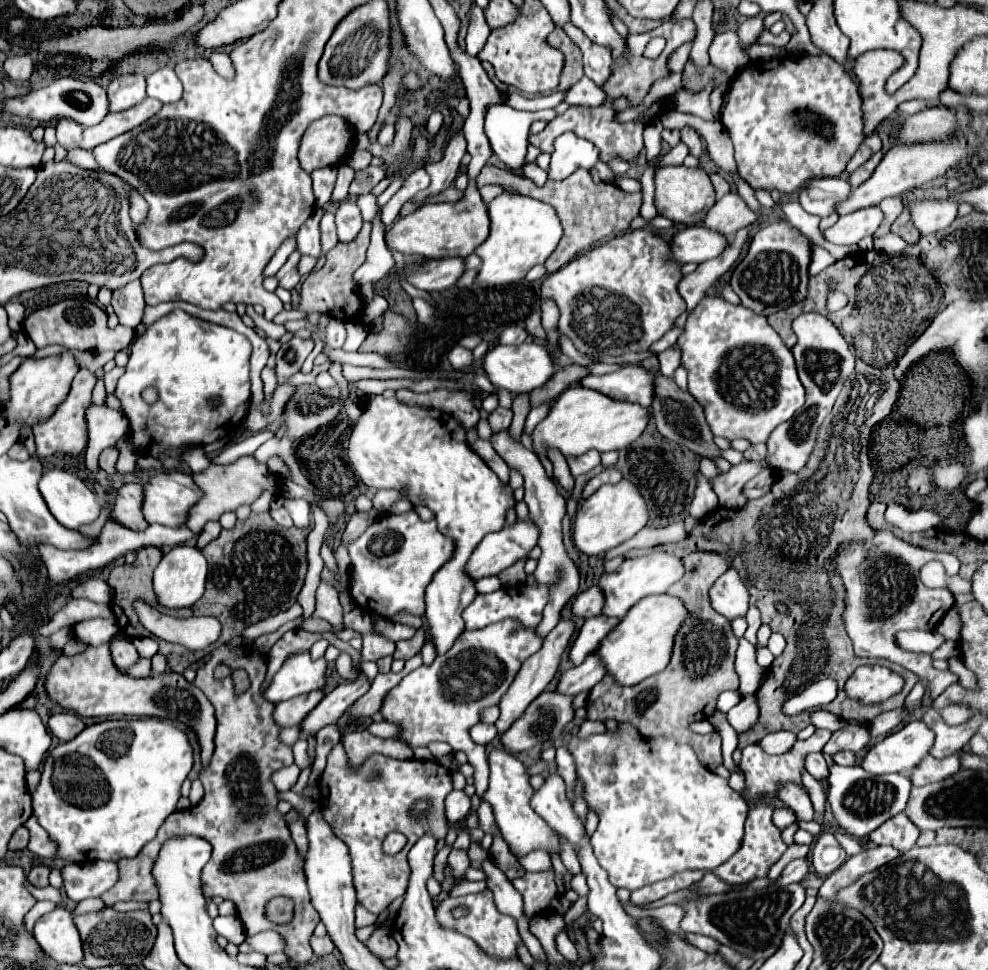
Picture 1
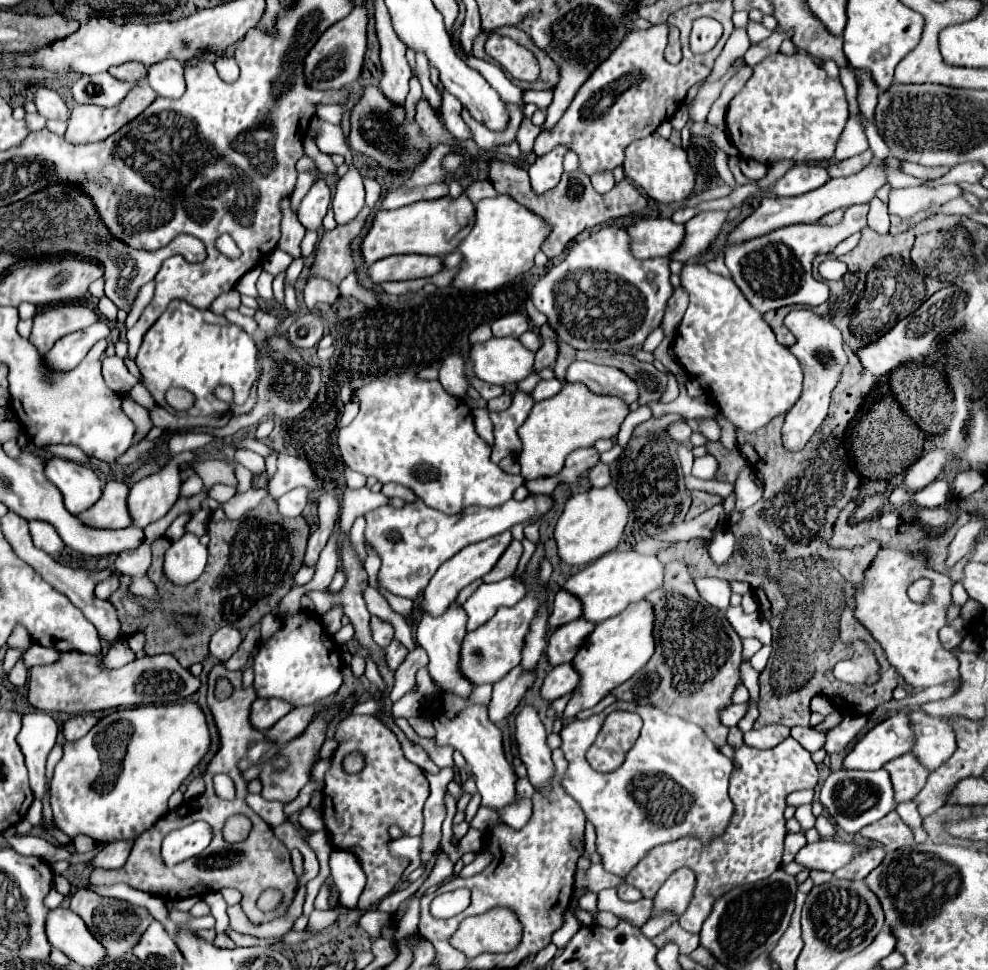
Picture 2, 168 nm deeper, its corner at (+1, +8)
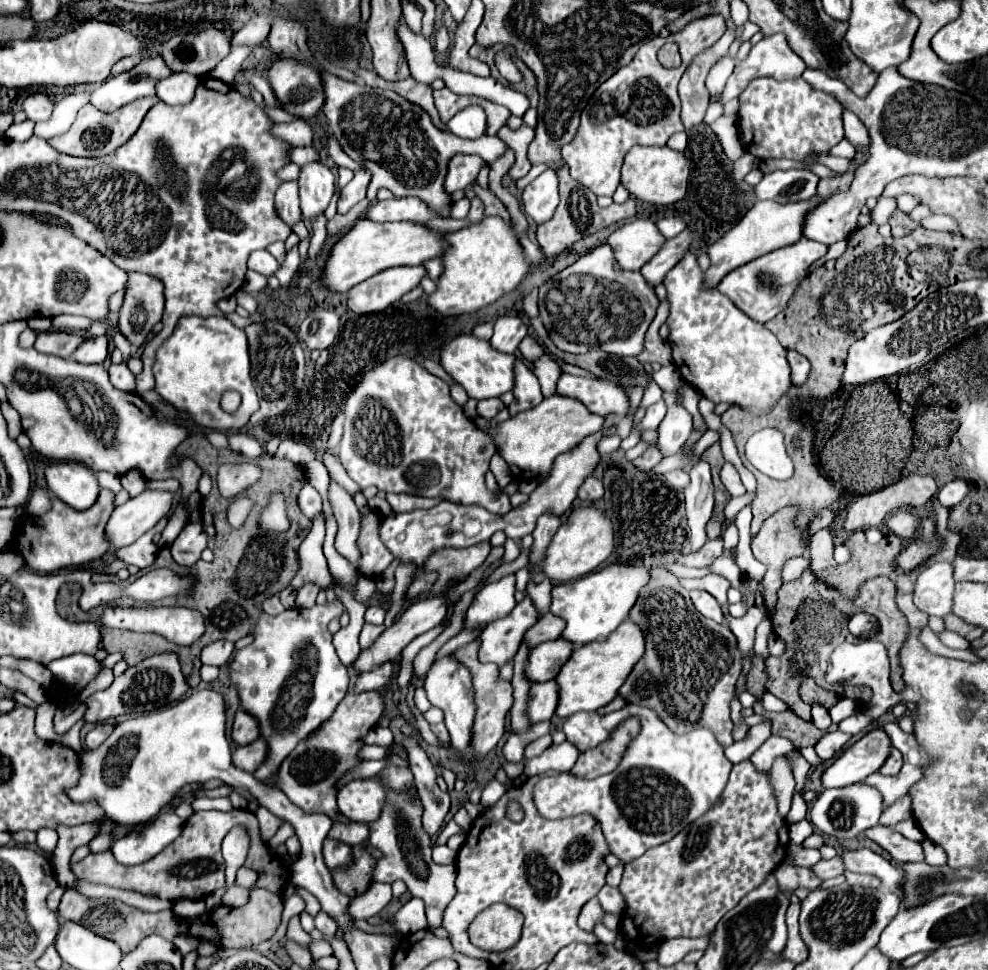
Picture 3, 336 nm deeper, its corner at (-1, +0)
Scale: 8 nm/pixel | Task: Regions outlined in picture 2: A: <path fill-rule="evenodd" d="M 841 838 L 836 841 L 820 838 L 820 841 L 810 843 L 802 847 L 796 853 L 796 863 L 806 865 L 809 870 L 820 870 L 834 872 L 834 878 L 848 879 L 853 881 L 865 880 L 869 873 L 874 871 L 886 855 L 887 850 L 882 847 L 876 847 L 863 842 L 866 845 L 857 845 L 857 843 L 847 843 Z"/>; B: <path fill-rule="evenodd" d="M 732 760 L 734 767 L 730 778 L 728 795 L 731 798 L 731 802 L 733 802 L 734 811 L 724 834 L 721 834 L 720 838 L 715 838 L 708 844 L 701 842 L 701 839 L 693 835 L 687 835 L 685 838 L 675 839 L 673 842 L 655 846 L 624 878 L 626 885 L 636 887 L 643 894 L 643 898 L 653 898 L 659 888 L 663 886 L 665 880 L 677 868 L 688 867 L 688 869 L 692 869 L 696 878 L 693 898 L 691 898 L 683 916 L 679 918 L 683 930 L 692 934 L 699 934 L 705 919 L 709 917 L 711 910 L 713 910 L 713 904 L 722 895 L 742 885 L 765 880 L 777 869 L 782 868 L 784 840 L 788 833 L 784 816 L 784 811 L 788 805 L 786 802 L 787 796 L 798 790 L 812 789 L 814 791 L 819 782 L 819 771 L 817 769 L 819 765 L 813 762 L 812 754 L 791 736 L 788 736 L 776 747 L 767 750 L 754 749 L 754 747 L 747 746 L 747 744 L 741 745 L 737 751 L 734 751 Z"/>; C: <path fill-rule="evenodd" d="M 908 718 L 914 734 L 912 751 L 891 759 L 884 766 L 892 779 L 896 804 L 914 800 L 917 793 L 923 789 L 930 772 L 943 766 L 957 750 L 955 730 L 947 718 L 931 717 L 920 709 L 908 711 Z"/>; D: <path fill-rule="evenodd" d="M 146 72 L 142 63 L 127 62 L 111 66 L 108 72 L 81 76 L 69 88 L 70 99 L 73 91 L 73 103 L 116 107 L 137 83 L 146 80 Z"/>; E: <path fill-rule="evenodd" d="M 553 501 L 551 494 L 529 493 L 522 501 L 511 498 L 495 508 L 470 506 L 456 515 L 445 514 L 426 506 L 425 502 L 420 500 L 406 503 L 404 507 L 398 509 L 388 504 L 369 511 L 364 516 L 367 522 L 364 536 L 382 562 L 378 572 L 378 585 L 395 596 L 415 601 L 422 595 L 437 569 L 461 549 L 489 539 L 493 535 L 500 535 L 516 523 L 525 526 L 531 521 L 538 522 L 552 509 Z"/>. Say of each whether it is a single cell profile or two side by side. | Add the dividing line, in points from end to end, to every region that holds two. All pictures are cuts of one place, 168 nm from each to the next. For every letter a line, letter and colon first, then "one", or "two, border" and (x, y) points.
A: two, border (870, 845), (866, 850), (857, 854), (834, 872)
B: one
C: two, border (911, 752), (919, 762), (929, 772)
D: two, border (107, 72), (116, 78), (136, 83)
E: one

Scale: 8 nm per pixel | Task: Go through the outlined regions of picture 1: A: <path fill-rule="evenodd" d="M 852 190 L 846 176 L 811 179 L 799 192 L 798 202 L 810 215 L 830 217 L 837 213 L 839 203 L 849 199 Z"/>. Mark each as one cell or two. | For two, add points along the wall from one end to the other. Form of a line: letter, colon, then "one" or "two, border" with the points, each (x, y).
A: one

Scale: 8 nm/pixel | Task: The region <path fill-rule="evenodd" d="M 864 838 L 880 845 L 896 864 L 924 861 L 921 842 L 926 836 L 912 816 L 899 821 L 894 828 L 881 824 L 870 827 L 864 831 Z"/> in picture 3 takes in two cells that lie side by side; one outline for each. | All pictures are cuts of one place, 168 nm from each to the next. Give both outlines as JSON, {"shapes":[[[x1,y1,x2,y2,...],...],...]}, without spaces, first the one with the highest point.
{"shapes":[[[911,816,903,821,899,821,896,825,894,825,895,831,901,833,901,835,905,836,907,839,915,842,923,842,926,838,925,834,919,827,919,824,916,823,915,819]],[[875,825,866,829,863,839,867,838,880,845,896,864,924,861,921,842,911,841,886,825]]]}

